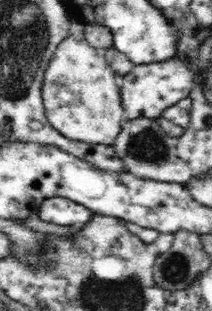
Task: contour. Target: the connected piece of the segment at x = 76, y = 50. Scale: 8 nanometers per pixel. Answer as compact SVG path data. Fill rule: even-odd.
M74 17L66 39L58 44L45 71L41 94L47 121L73 142L112 146L124 122L116 75L102 50L88 43L84 22Z

